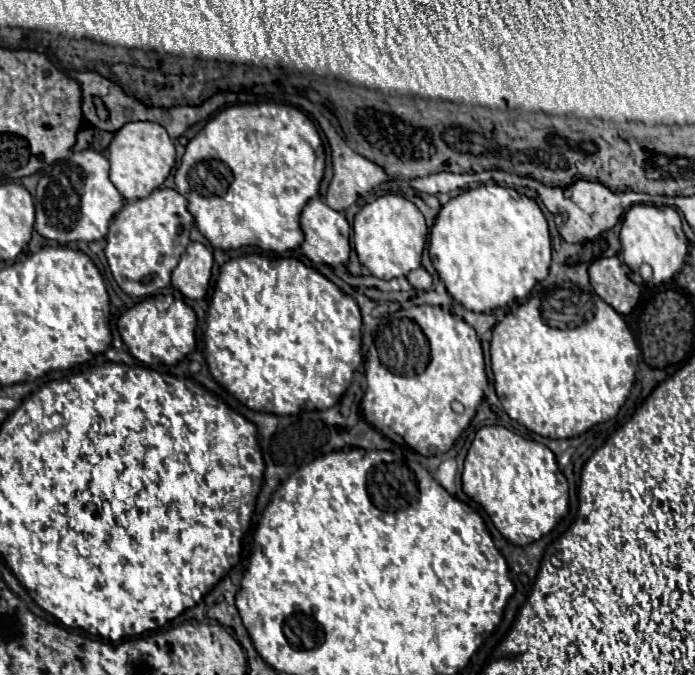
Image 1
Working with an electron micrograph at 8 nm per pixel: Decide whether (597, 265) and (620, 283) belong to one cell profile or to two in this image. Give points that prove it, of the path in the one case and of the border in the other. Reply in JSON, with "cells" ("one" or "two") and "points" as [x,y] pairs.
{"cells":"one","points":[[618,286]]}

